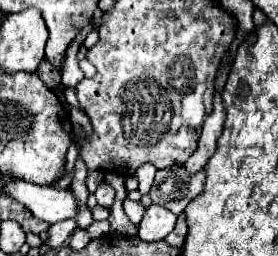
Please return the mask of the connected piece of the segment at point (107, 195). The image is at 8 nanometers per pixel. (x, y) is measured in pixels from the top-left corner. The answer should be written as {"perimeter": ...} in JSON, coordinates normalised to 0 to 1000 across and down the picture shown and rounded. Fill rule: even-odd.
{"perimeter":[[[363,715],[342,746],[342,770],[349,770],[349,793],[371,801],[371,809],[399,809],[406,801],[406,777],[414,777],[414,746],[392,715]]]}

